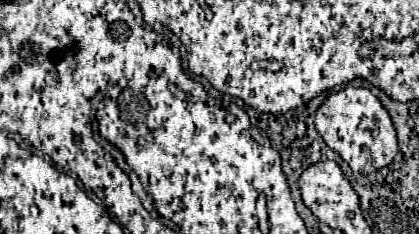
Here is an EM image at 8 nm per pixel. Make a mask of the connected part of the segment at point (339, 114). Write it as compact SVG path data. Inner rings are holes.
M346 87L334 95L330 95L316 111L316 129L326 145L336 151L354 173L374 173L392 163L398 153L396 131L390 121L388 111L382 103L364 87Z

